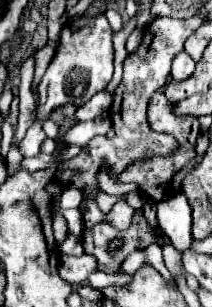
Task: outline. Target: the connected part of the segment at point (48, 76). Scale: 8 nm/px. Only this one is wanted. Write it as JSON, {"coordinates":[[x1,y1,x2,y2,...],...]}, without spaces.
{"coordinates":[[80,16,70,18,60,34,60,44,56,48,56,54,42,76,42,82,38,84,38,108,36,108,36,120,28,128,24,140,20,142,20,154,30,158,40,154,40,146,46,140,46,134,42,130,44,122,62,104,86,104,98,90,104,90,108,82,112,80,114,72,114,48,112,48,112,28,106,20,106,16]]}

